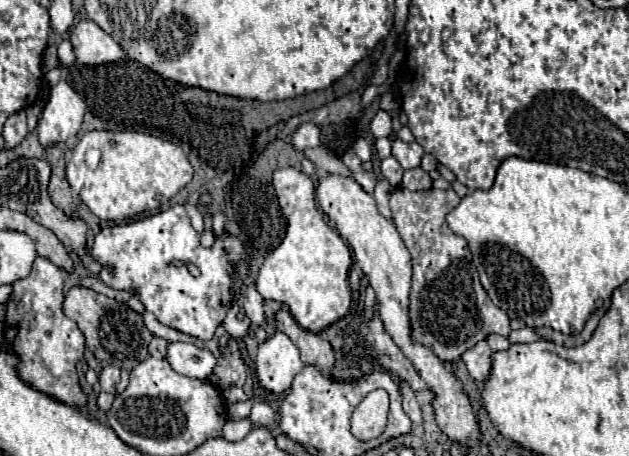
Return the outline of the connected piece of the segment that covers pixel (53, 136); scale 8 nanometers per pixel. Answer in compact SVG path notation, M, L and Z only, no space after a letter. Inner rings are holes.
M66 81L56 83L50 89L48 103L38 121L38 139L42 147L66 141L76 135L82 127L82 117L86 113L86 103L80 93L76 93Z

